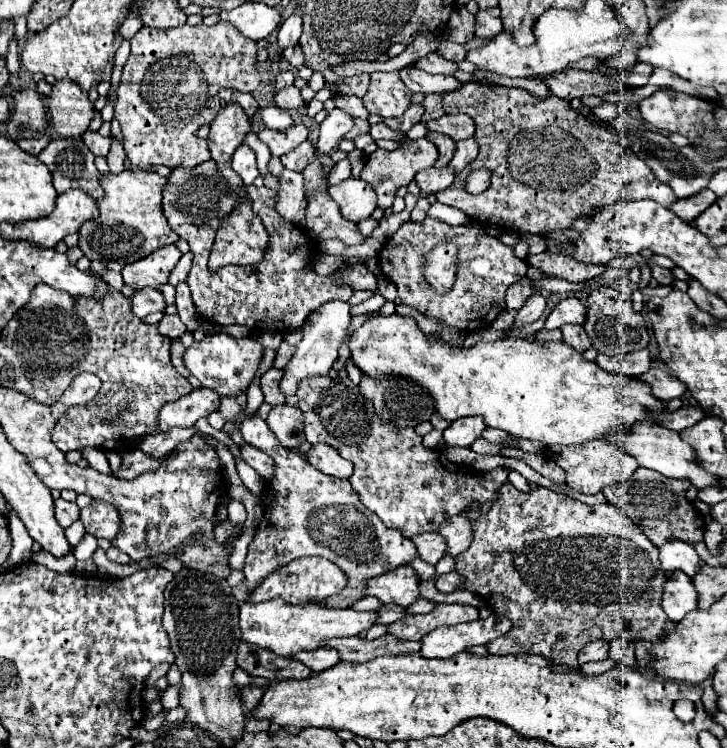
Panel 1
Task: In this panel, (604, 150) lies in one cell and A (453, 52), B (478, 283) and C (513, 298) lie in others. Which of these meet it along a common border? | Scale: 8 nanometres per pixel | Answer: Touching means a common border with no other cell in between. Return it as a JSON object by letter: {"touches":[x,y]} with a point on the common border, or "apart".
{"A":"apart","B":{"touches":[477,221]},"C":"apart"}

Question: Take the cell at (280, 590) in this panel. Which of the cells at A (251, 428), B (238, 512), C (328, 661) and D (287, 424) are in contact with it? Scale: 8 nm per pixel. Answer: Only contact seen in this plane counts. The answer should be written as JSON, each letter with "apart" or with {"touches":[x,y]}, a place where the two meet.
{"A":{"touches":[298,559]},"B":"apart","C":"apart","D":"apart"}

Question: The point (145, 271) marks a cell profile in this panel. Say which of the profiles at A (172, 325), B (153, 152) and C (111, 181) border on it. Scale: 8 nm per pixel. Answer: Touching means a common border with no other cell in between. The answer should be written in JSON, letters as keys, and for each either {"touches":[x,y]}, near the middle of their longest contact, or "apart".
{"A":"apart","B":"apart","C":{"touches":[149,254]}}

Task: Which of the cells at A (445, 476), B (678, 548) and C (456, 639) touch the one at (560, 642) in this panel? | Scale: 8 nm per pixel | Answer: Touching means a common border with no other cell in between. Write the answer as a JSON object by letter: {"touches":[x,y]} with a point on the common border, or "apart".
{"A":{"touches":[498,492]},"B":{"touches":[660,562]},"C":{"touches":[504,633]}}

